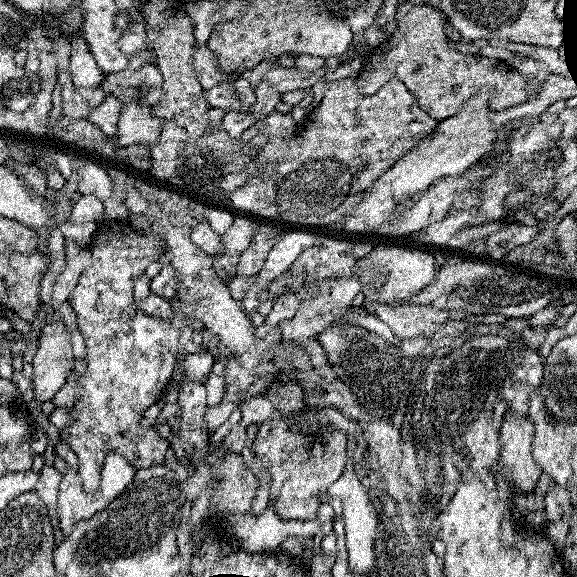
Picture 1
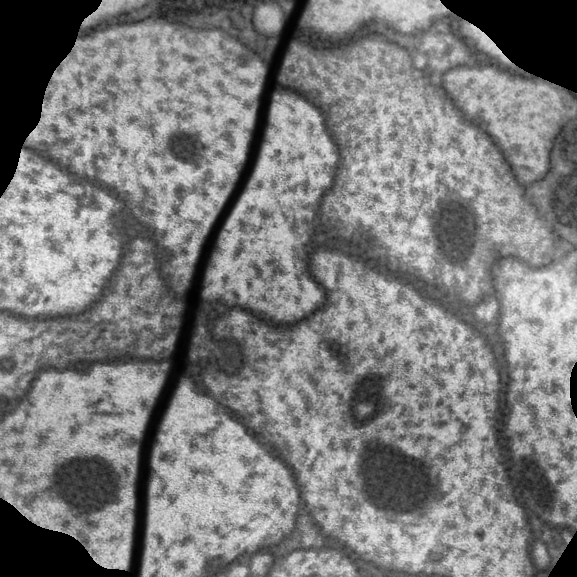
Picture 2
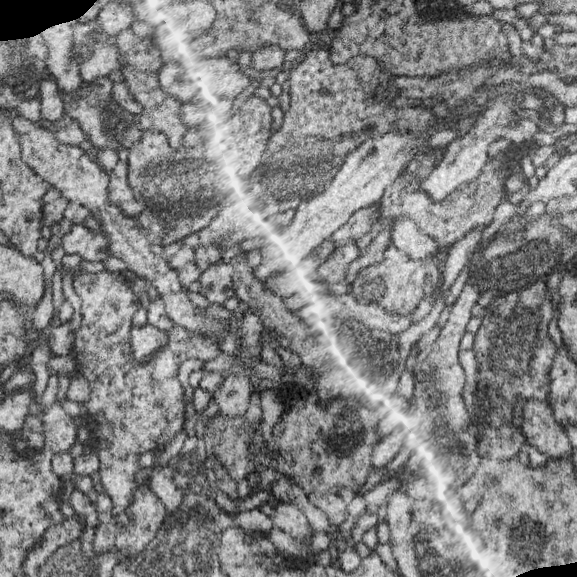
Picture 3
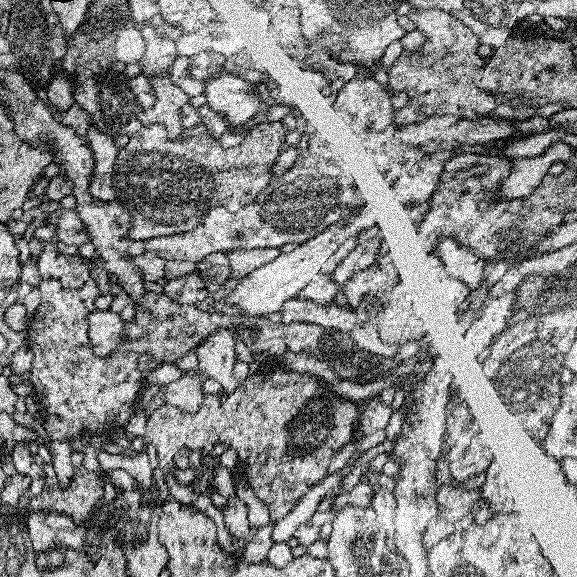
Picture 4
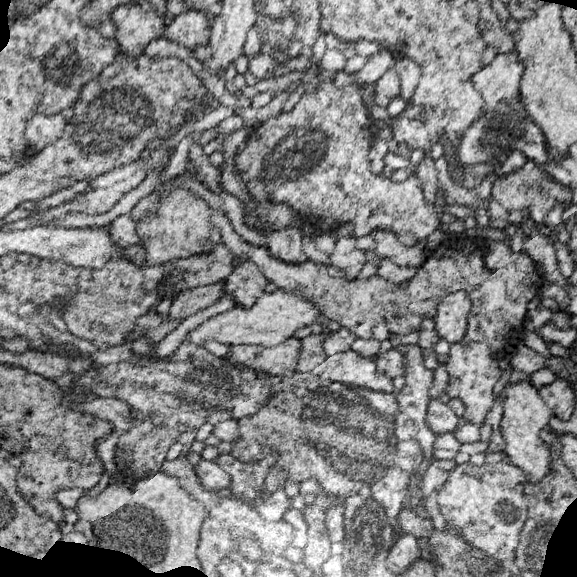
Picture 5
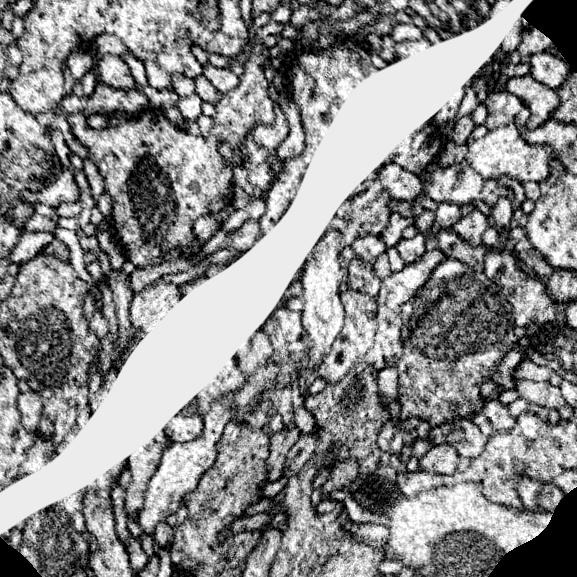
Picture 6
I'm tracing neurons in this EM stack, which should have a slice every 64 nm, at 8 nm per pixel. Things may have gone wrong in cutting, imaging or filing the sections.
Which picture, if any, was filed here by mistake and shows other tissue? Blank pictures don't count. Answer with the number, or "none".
2

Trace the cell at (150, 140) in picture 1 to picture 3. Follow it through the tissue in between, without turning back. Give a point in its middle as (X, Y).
(107, 126)

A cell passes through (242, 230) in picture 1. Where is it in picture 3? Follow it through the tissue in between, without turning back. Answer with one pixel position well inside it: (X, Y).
(217, 282)

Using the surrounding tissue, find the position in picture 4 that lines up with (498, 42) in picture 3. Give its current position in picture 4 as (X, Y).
(575, 70)

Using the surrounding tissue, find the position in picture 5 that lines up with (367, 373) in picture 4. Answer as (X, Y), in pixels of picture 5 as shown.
(228, 186)

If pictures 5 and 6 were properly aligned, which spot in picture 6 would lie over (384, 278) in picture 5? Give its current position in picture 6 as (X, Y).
(296, 159)

